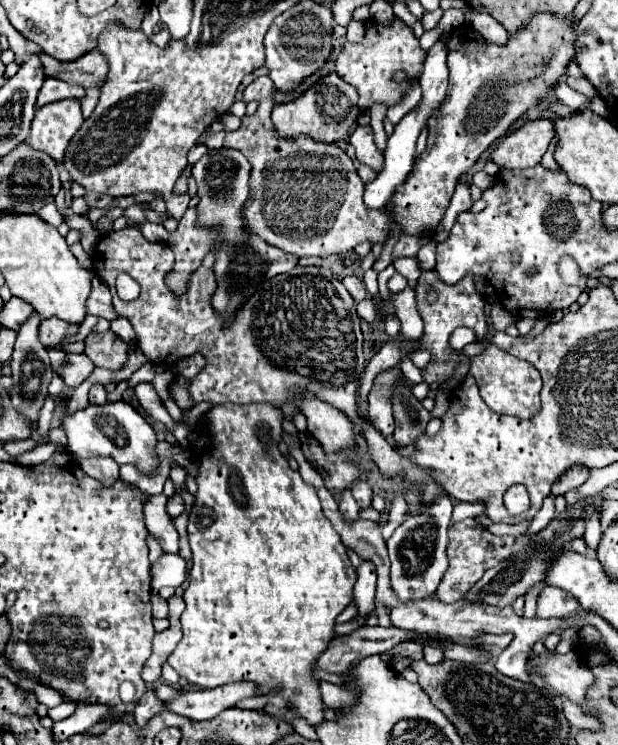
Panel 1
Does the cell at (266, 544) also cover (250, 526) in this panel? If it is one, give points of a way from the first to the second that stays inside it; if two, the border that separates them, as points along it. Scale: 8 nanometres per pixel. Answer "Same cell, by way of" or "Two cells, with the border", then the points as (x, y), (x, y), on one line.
Same cell, by way of (258, 538)

